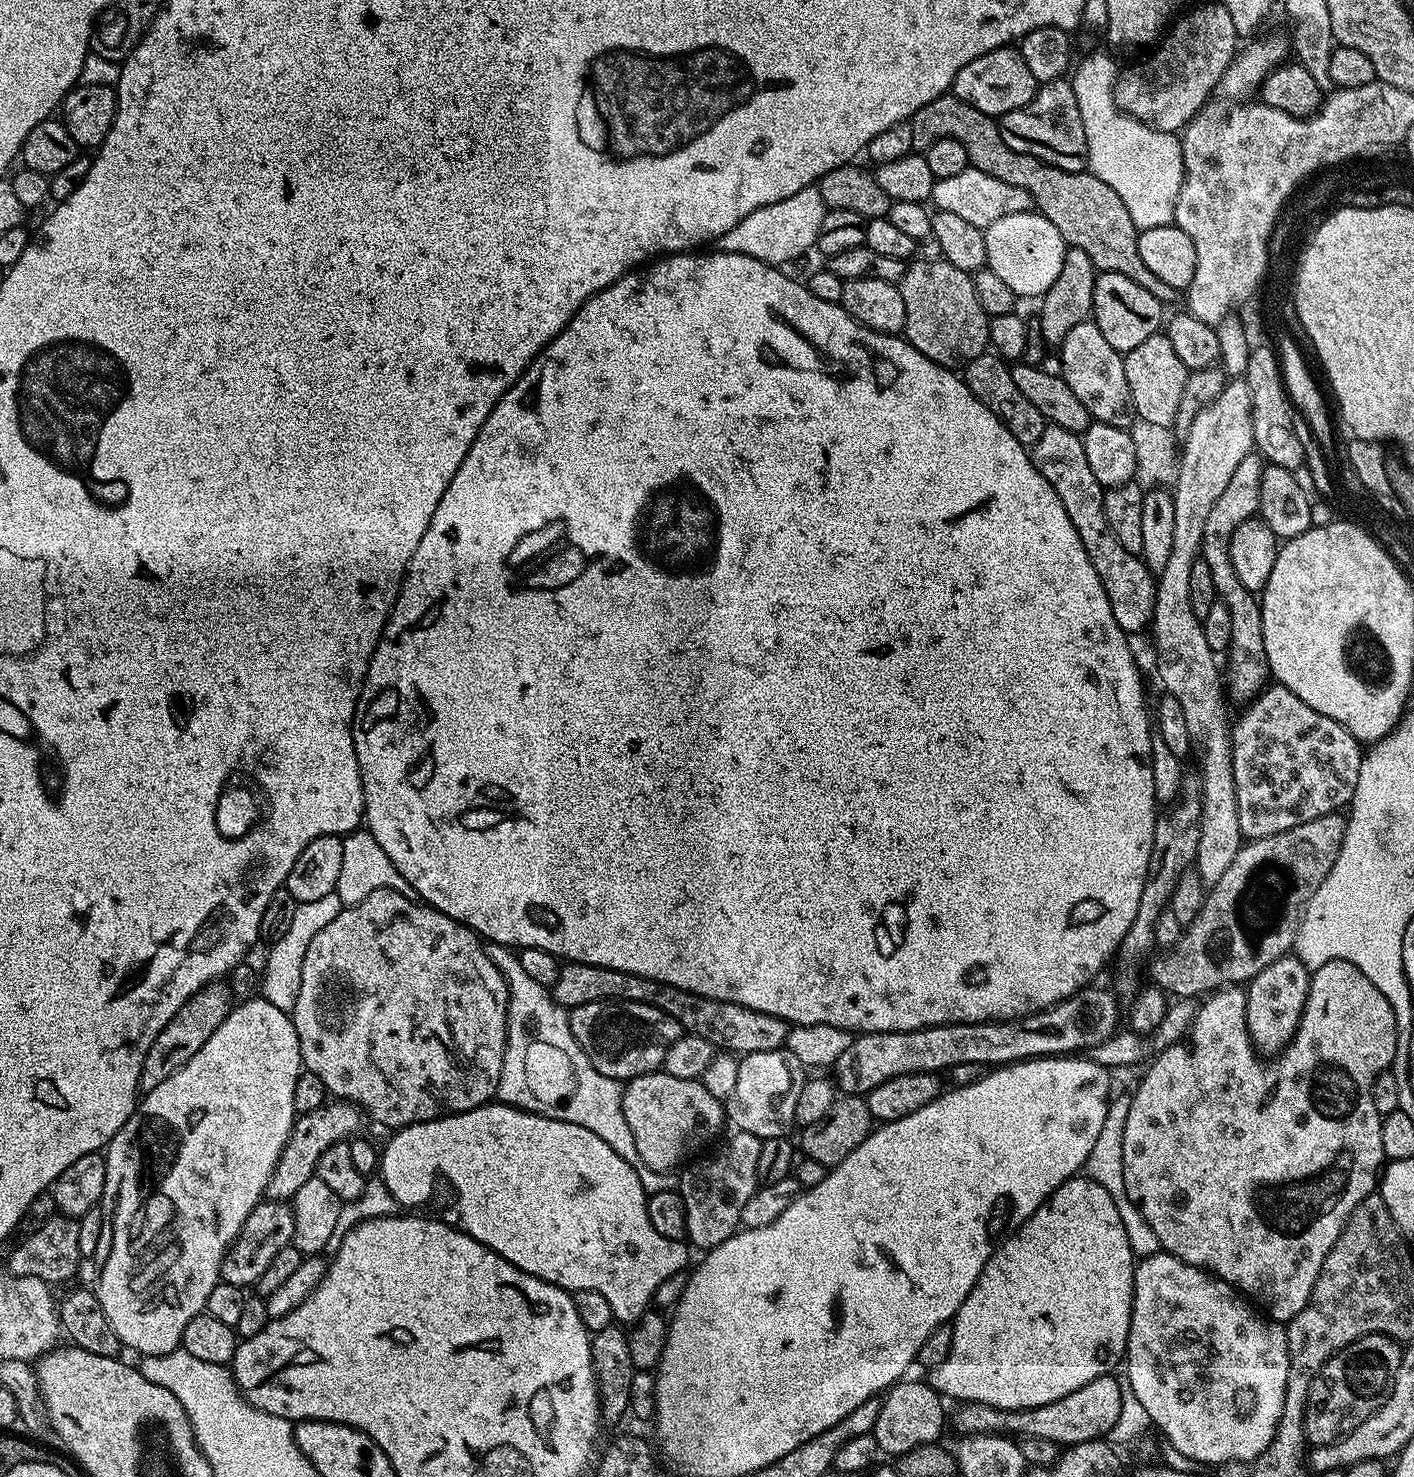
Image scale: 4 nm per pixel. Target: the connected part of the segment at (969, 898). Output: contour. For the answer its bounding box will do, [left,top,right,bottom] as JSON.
[352,250,1158,1034]

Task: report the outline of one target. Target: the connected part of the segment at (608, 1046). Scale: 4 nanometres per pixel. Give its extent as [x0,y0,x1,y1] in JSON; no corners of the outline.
[568,1000,682,1082]

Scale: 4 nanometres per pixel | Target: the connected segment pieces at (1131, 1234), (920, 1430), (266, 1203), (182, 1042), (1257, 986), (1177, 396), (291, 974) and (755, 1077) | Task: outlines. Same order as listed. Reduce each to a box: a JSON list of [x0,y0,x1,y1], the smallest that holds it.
[[1083,1095,1161,1258],[871,1379,944,1458],[220,1198,295,1289],[140,982,234,1093],[1246,954,1312,1058],[1124,334,1189,428],[260,892,342,1014],[726,1050,806,1140]]

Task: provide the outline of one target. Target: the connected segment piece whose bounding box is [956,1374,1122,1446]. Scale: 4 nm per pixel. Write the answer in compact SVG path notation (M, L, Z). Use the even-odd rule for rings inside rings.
M1109 1374L1094 1378L1094 1382L1086 1382L1086 1386L1074 1390L1074 1394L1066 1394L1066 1398L1058 1398L1058 1402L1050 1402L1046 1406L1034 1406L1033 1408L1017 1410L1015 1408L995 1408L985 1404L961 1403L957 1407L960 1409L956 1412L957 1433L960 1436L973 1436L974 1434L990 1432L1009 1438L1015 1436L1020 1438L1025 1436L1030 1438L1046 1438L1050 1442L1061 1446L1071 1446L1073 1444L1081 1444L1082 1442L1090 1442L1091 1440L1099 1440L1111 1433L1114 1422L1118 1422L1118 1414L1122 1414L1122 1384L1121 1381L1116 1381L1114 1377L1115 1375Z

